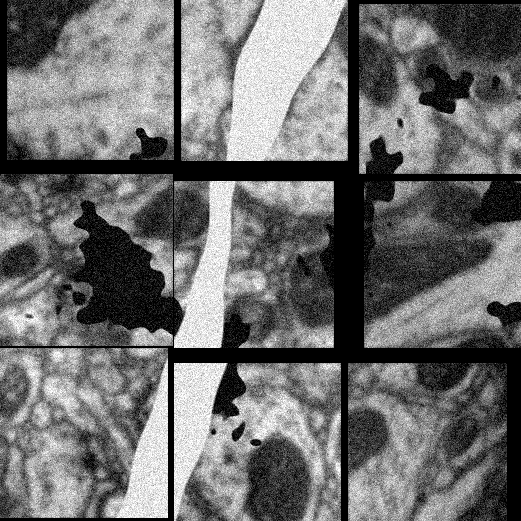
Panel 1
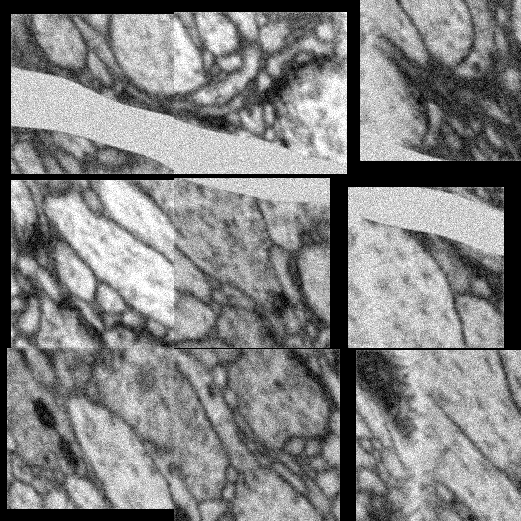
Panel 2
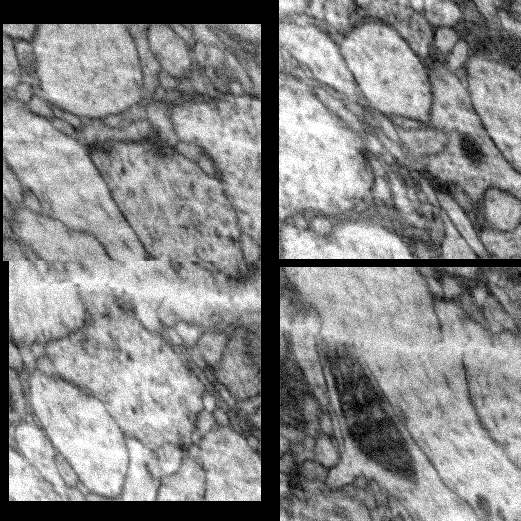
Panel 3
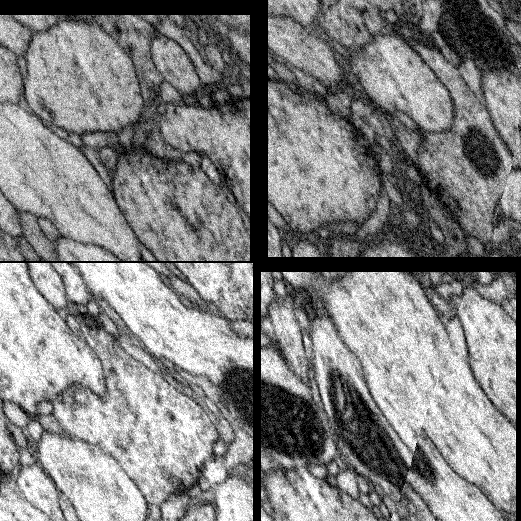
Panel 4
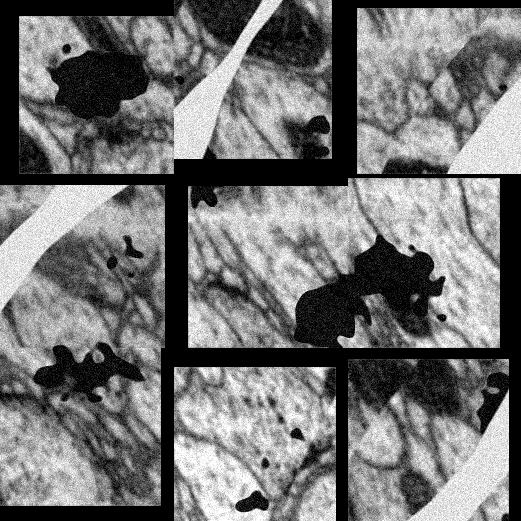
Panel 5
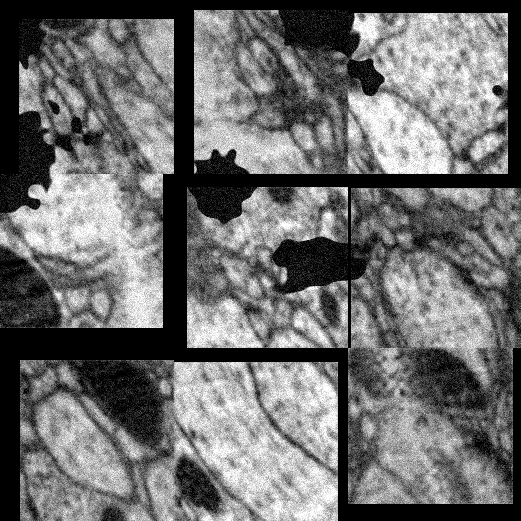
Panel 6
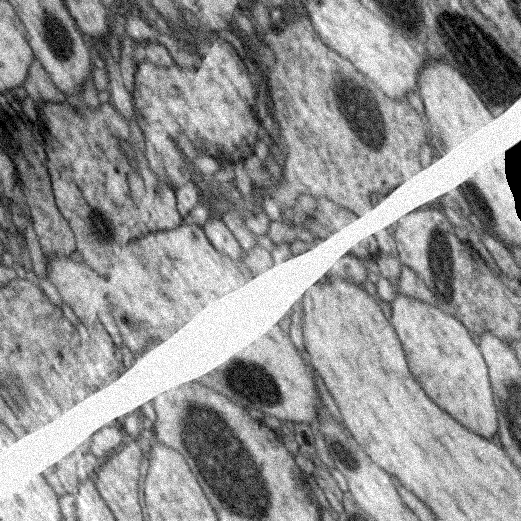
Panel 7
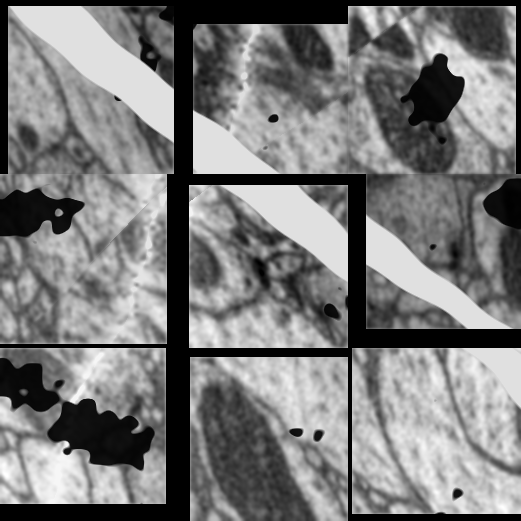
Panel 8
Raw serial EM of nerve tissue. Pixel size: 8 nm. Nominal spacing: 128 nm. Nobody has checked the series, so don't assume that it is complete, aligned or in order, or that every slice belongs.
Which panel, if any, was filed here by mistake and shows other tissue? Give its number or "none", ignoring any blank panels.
1

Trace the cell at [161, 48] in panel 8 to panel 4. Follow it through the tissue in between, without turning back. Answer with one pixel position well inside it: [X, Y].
[175, 64]

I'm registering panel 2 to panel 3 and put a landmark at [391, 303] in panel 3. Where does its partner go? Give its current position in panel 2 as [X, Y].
[407, 304]

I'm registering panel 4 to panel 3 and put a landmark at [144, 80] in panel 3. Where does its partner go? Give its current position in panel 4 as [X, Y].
[152, 94]

